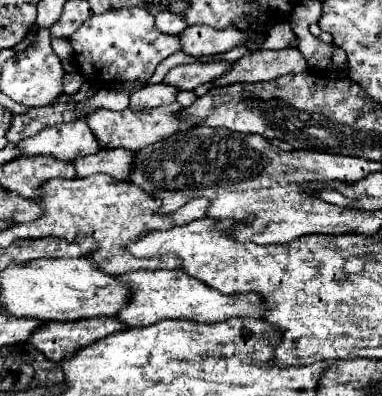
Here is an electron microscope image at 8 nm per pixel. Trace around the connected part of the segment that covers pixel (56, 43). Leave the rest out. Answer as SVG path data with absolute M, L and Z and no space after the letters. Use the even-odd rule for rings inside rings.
M52 38L52 48L54 48L54 52L64 60L64 58L70 58L70 54L72 54L72 46L70 46L70 42L66 40L66 38Z

